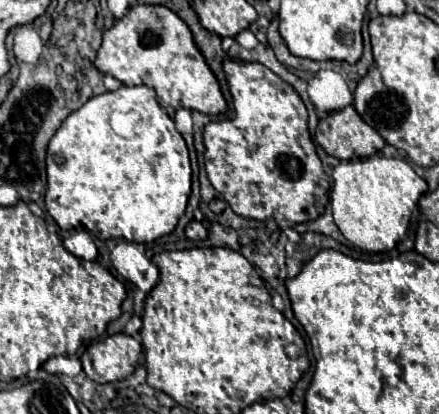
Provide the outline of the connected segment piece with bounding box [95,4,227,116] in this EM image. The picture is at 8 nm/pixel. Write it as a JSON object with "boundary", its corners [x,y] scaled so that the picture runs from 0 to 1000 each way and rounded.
{"boundary":[[[362,10],[303,14],[276,48],[262,48],[262,58],[235,77],[216,159],[226,174],[253,179],[285,208],[344,208],[371,261],[426,261],[476,280],[517,271],[503,208],[453,116],[444,116],[435,72],[408,48],[408,39],[399,39],[399,29]]]}

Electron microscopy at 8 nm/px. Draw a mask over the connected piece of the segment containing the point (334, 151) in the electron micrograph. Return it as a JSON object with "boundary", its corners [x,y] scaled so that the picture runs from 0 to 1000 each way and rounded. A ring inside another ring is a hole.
{"boundary":[[[804,256],[754,271],[745,285],[727,290],[718,338],[749,377],[772,386],[841,382],[877,353],[863,319],[831,300]]]}

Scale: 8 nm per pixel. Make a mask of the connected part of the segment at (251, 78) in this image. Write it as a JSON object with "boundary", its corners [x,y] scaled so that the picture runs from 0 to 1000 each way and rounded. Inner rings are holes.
{"boundary":[[[517,140],[508,150],[508,169],[517,179],[526,227],[531,227],[535,285],[481,295],[467,304],[467,319],[462,319],[467,411],[472,411],[476,440],[499,469],[508,469],[517,493],[526,493],[531,512],[554,527],[581,527],[581,531],[626,527],[640,556],[649,556],[649,536],[681,541],[681,536],[722,531],[749,493],[754,430],[740,420],[736,396],[708,343],[708,329],[699,314],[699,266],[690,242],[681,237],[681,227],[667,217],[663,203],[645,198],[599,155],[585,155],[585,150],[558,155],[558,150]]]}

